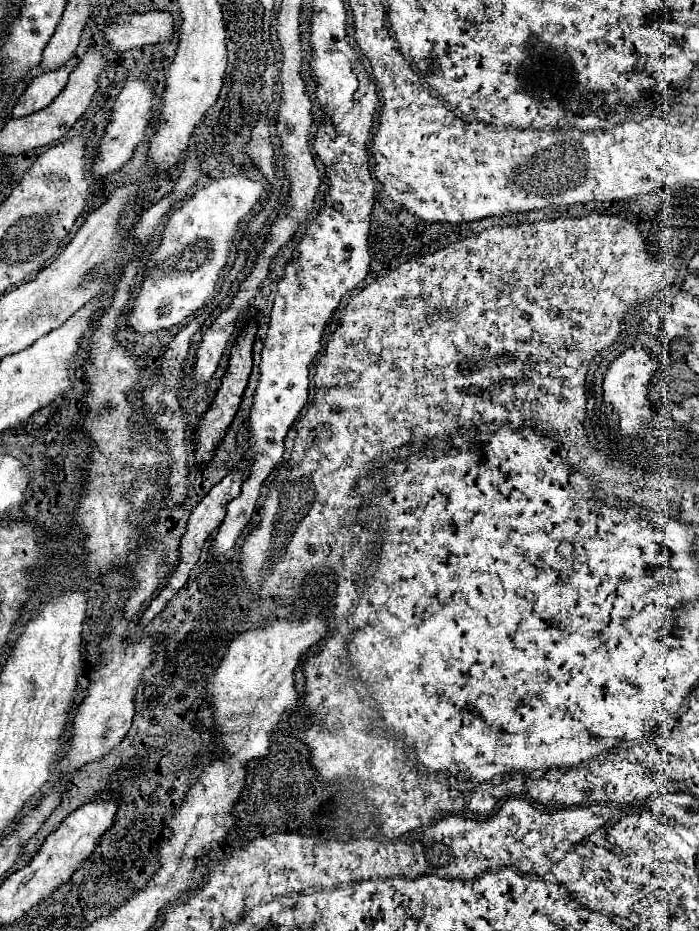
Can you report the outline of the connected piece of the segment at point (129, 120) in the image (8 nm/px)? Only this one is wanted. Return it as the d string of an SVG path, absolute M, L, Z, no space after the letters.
M129 78L125 82L123 90L119 92L119 96L115 98L109 124L105 128L105 134L103 134L99 146L97 146L97 156L93 158L93 166L91 166L91 174L95 178L105 178L105 176L117 172L123 164L129 162L137 144L145 140L145 130L149 128L149 120L151 120L149 110L153 106L155 106L153 88L149 86L149 82L139 80L139 78Z

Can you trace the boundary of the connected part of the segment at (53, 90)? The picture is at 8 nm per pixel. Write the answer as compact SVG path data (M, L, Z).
M65 66L55 72L43 72L41 76L35 76L31 80L31 84L27 86L25 94L19 98L11 116L23 118L23 116L29 116L29 114L49 106L55 100L55 96L65 88L67 78L69 78L69 70Z

